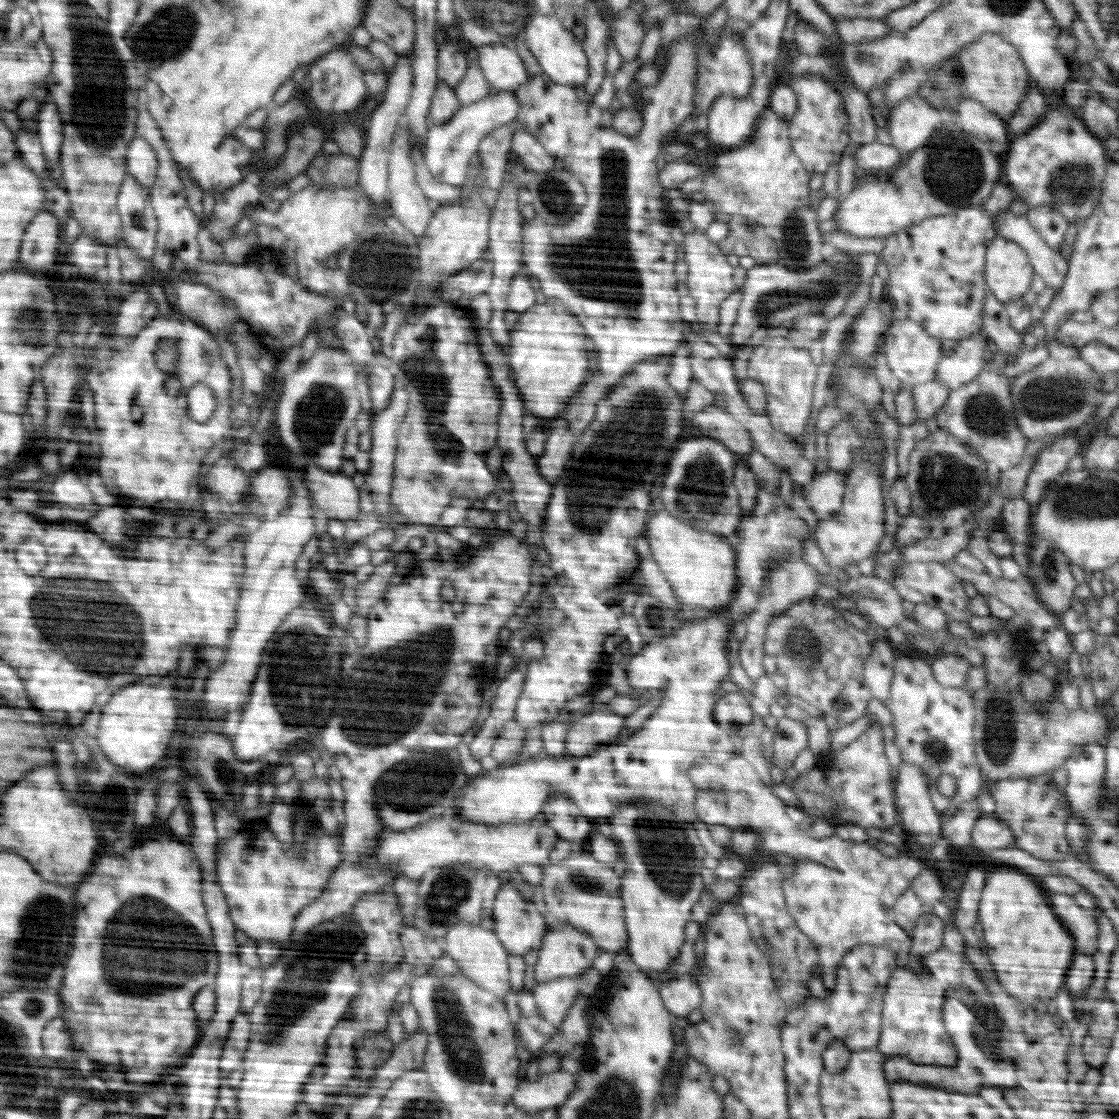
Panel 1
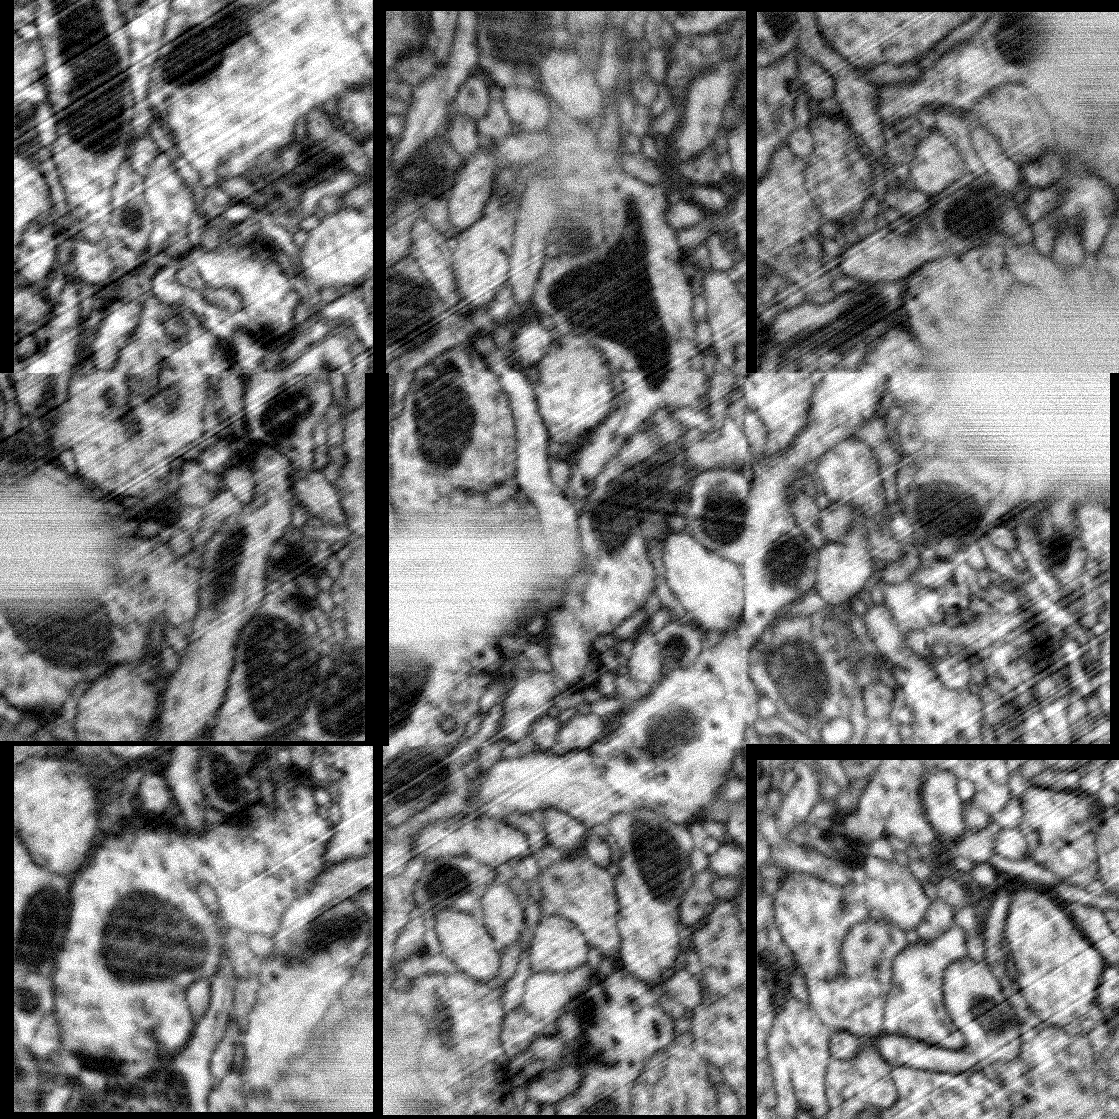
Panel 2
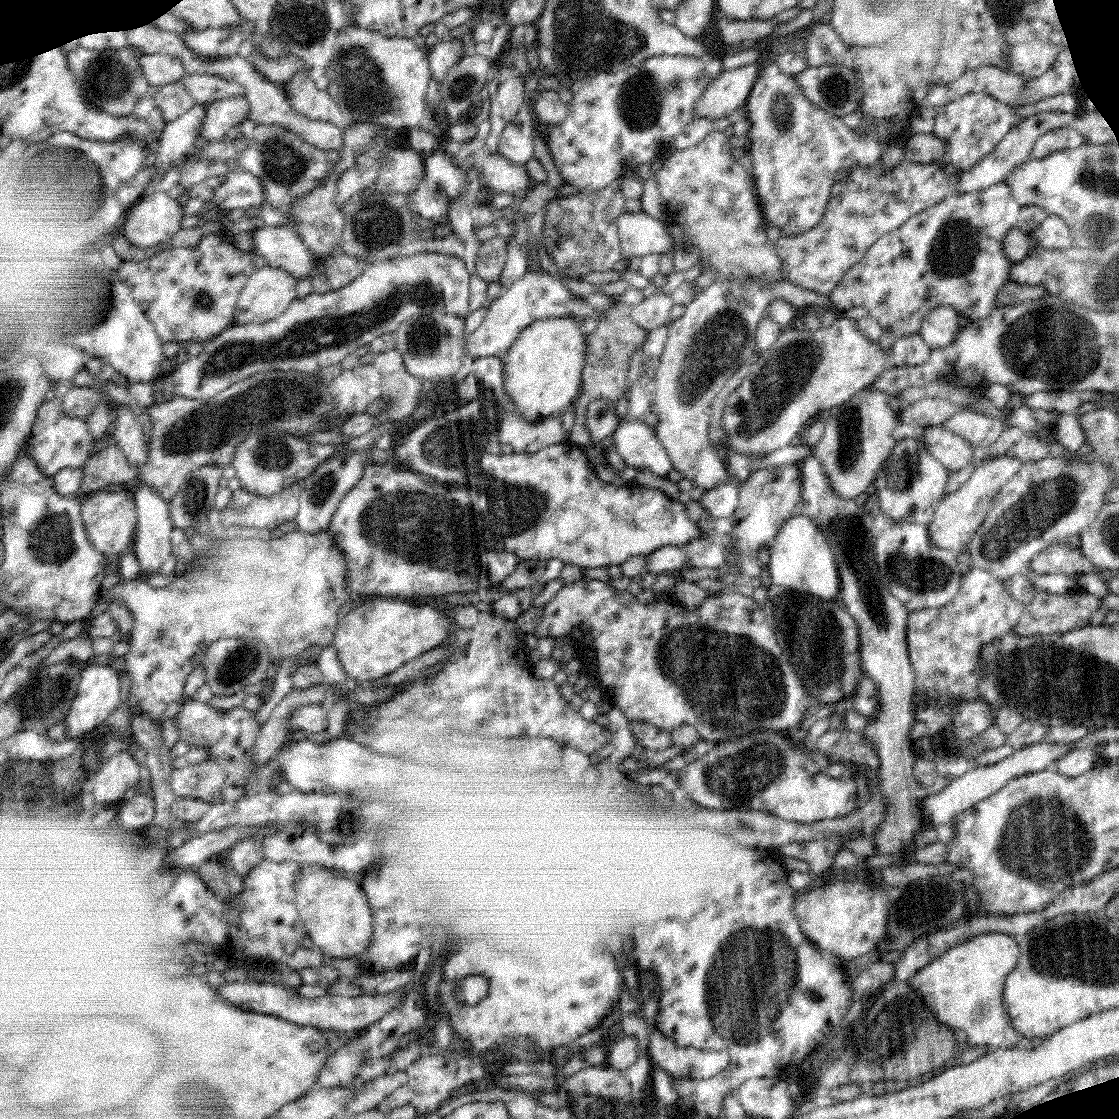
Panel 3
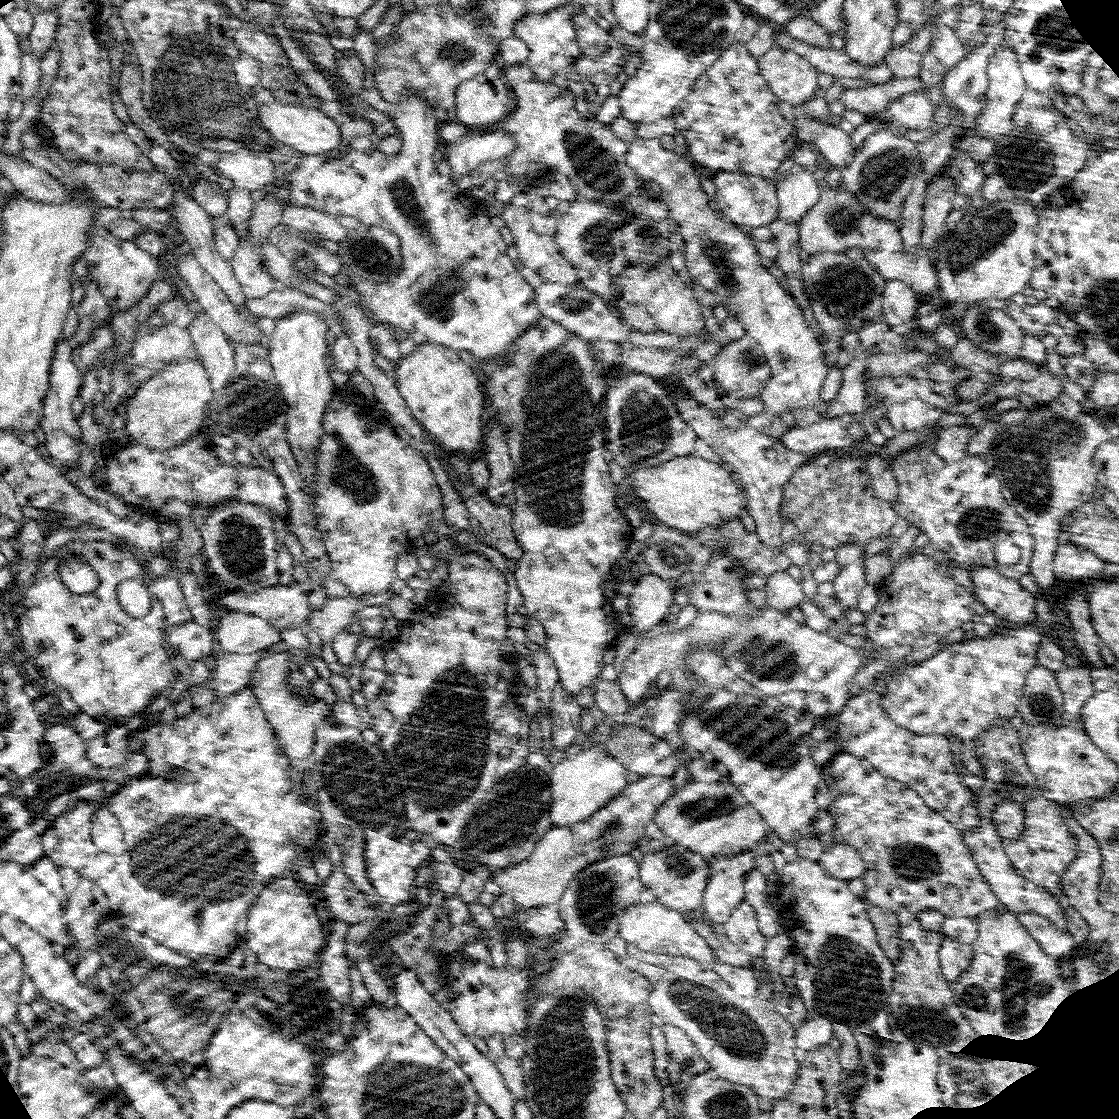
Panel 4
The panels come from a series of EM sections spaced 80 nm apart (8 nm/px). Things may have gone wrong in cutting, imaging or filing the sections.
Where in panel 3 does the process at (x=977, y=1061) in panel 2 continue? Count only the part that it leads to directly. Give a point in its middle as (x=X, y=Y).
(x=874, y=3)

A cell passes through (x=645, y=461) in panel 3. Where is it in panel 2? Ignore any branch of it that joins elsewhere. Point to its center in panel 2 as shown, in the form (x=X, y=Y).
(x=645, y=664)

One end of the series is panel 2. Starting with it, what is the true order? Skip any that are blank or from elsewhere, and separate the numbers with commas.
2, 1, 4, 3

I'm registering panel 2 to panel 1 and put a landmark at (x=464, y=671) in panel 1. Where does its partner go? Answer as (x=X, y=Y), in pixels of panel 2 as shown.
(x=460, y=671)

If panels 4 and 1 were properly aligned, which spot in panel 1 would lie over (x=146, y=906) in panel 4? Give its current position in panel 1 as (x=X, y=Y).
(x=25, y=639)

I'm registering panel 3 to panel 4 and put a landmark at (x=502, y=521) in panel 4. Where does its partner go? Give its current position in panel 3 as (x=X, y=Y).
(x=522, y=567)

